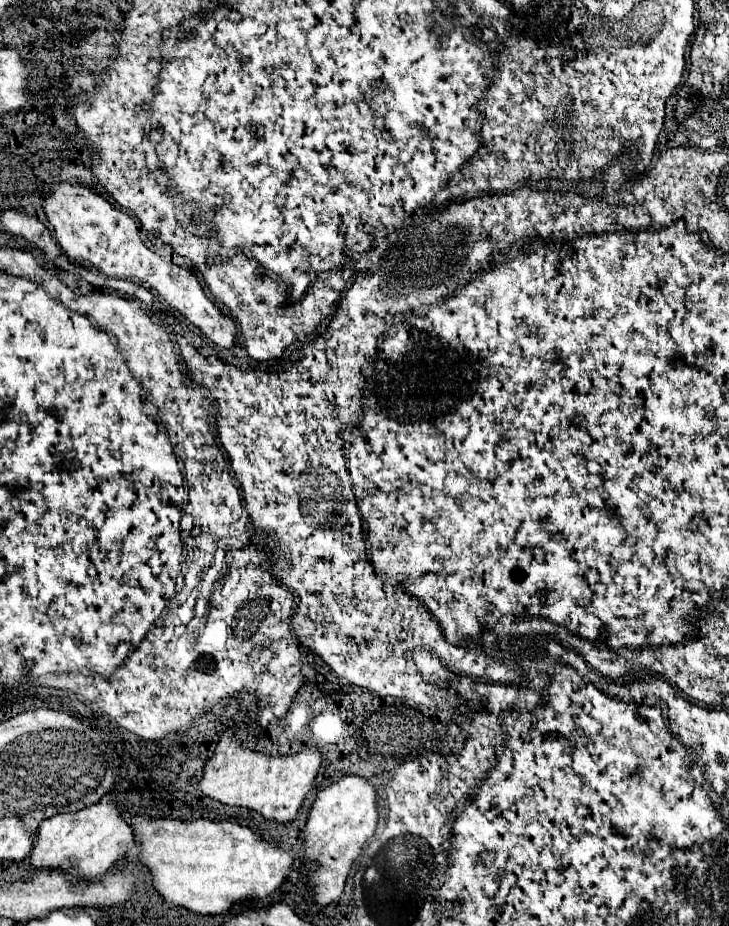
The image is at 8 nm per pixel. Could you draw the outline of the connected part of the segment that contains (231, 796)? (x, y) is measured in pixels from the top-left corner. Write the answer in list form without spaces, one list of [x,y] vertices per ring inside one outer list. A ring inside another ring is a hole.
[[[226,732],[218,742],[212,758],[204,766],[204,774],[198,786],[206,798],[212,798],[216,802],[258,810],[266,820],[292,822],[304,796],[312,788],[318,768],[320,752],[314,746],[292,756],[276,758],[244,748],[234,736]]]

